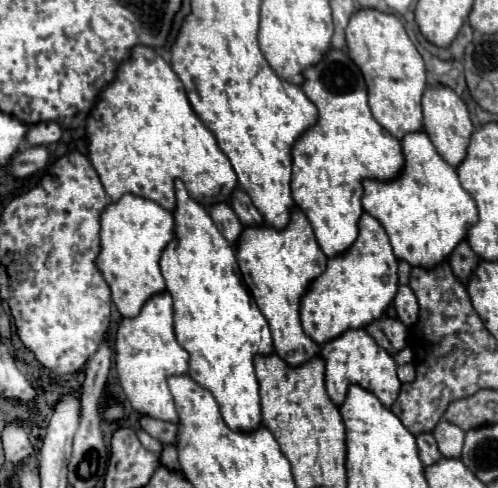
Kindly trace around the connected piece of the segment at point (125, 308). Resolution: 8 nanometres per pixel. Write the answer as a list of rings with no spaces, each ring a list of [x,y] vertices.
[[[124,194],[118,202],[112,202],[102,210],[96,268],[110,286],[112,302],[122,316],[136,316],[150,296],[166,290],[158,262],[162,250],[172,240],[172,228],[174,220],[166,208],[136,194]]]

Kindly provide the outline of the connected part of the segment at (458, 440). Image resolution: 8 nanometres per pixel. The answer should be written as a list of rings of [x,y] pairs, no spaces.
[[[440,420],[432,434],[438,442],[442,456],[446,456],[446,458],[458,458],[460,456],[462,442],[464,442],[464,430],[462,428],[458,428],[456,424],[450,424],[446,420]]]

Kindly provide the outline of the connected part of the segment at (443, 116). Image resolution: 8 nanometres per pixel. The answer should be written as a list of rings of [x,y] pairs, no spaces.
[[[426,86],[424,96],[422,96],[422,114],[424,114],[424,130],[430,136],[432,144],[436,146],[438,154],[450,164],[450,166],[458,166],[464,156],[466,156],[466,146],[470,140],[470,134],[474,130],[472,122],[470,122],[470,114],[466,104],[462,102],[462,98],[450,88],[450,86]]]

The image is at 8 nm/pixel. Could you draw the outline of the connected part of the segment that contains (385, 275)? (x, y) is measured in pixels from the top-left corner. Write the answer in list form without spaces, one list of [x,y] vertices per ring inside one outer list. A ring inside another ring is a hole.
[[[364,212],[360,216],[358,228],[360,234],[356,242],[346,252],[328,258],[326,270],[308,286],[300,300],[302,328],[316,344],[326,344],[344,330],[364,328],[372,320],[380,318],[396,296],[398,260],[382,224]]]

